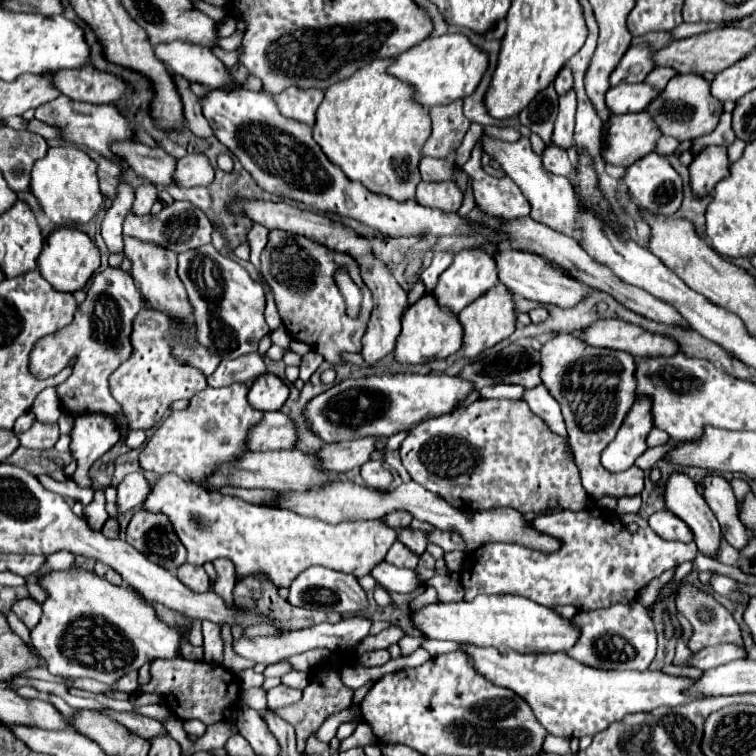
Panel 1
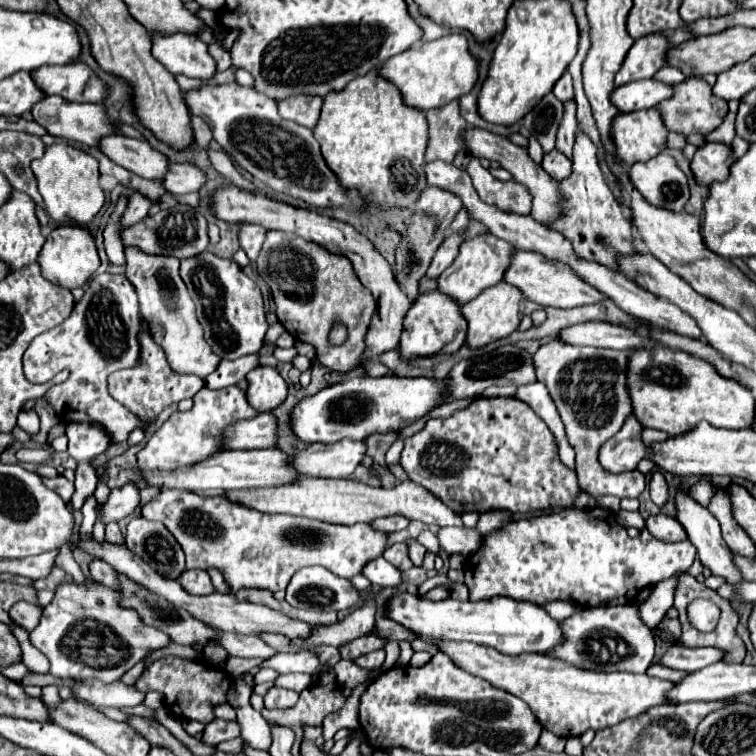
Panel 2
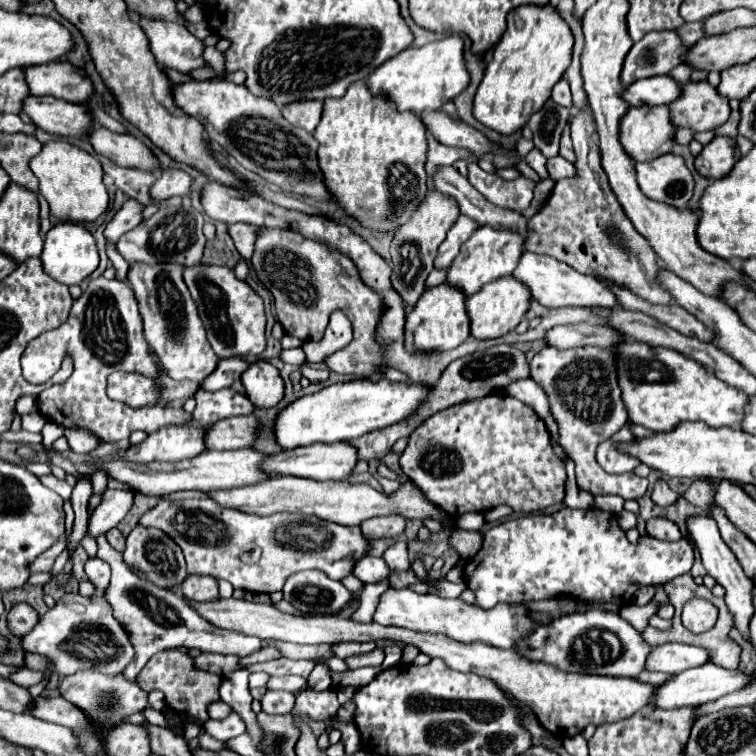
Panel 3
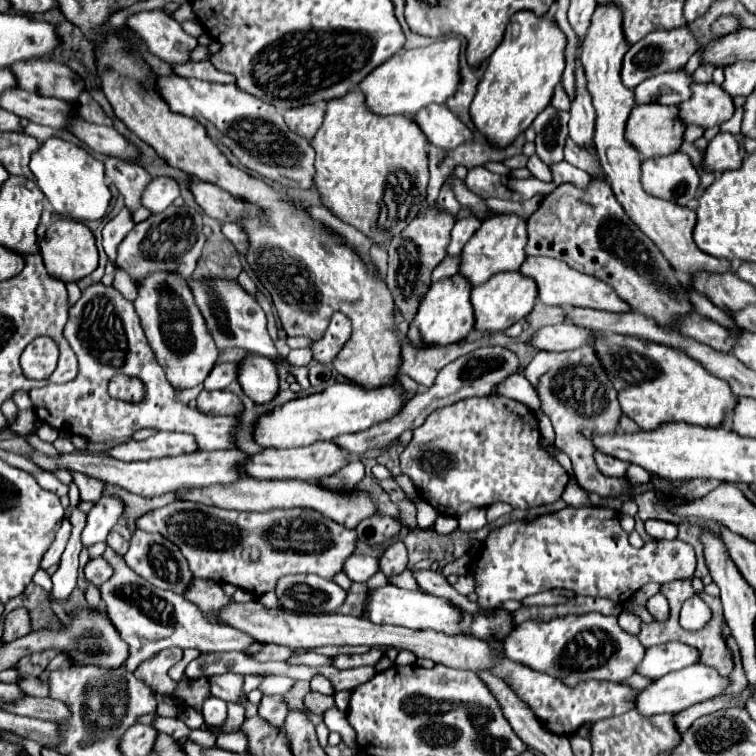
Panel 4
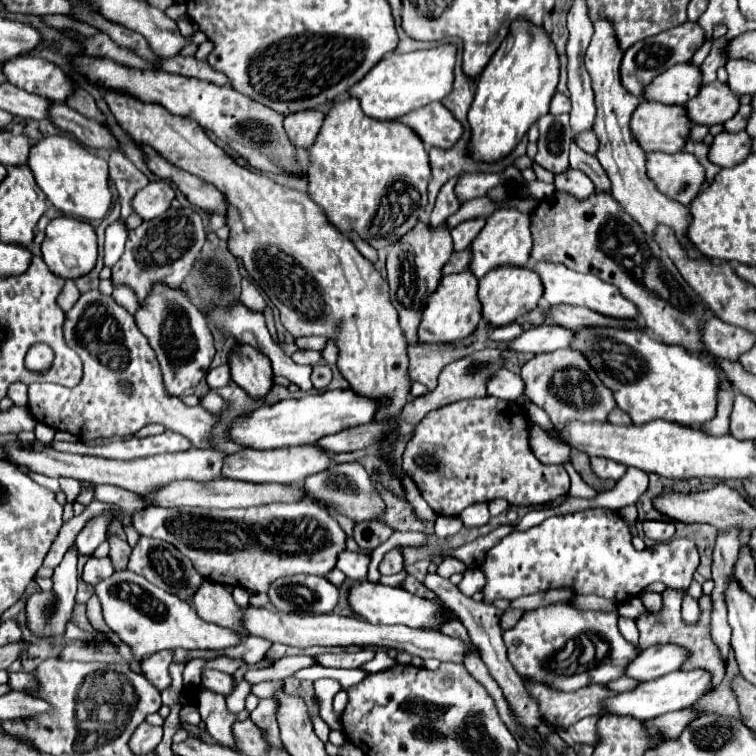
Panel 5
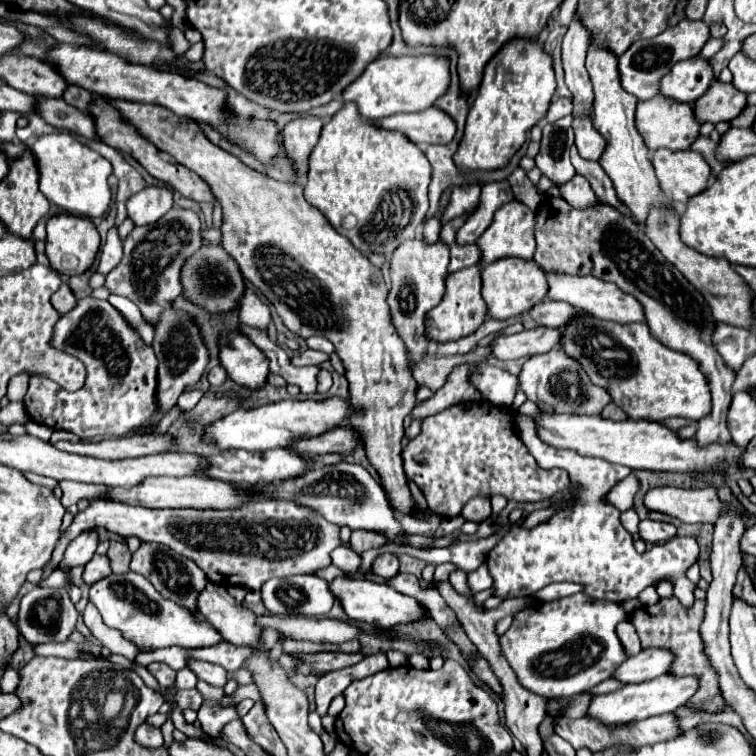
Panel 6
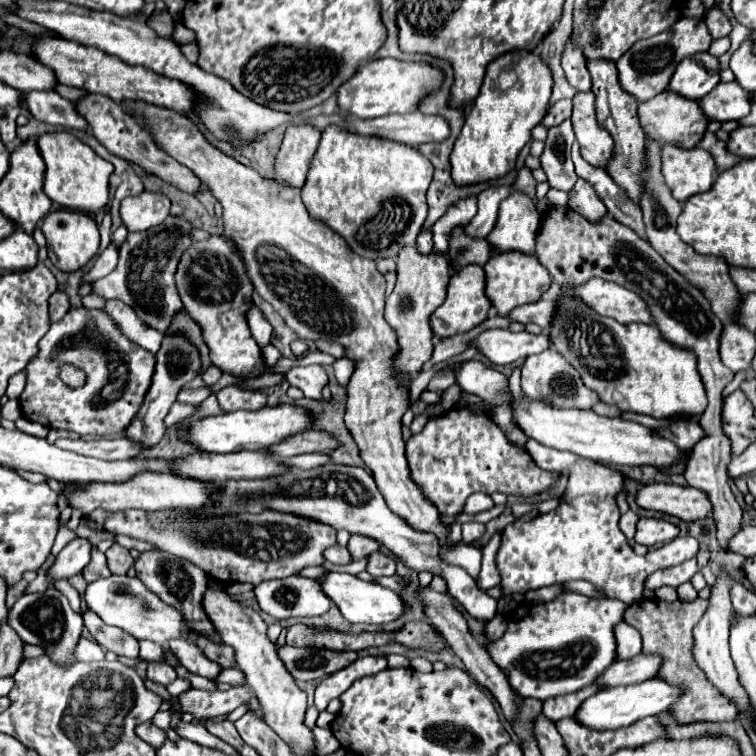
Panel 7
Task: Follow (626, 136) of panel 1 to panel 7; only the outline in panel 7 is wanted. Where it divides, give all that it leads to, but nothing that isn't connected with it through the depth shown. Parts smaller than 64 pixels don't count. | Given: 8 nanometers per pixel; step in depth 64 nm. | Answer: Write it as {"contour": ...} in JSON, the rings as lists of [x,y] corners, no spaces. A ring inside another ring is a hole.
{"contour":[[[664,90],[660,96],[654,96],[646,102],[640,102],[638,116],[640,116],[640,124],[642,124],[648,138],[660,140],[660,144],[676,144],[680,148],[698,146],[698,142],[706,134],[706,128],[710,122],[696,100],[692,102],[688,98],[682,98],[676,92],[670,92],[670,90]]]}

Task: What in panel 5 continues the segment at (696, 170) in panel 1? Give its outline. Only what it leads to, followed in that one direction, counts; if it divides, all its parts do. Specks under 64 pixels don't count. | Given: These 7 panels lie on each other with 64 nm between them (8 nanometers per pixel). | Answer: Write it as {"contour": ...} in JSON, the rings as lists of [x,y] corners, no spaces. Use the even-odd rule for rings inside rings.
{"contour":[[[720,132],[714,138],[714,144],[710,148],[710,160],[718,164],[720,168],[724,166],[736,166],[740,164],[748,154],[752,152],[752,138],[748,132]]]}

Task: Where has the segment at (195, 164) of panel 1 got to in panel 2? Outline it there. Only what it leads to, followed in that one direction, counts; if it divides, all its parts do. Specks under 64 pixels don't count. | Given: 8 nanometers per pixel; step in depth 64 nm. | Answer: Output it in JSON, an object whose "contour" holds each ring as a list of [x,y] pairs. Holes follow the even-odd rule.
{"contour":[[[170,164],[166,176],[162,178],[162,186],[170,194],[196,192],[204,182],[204,172],[192,164]]]}

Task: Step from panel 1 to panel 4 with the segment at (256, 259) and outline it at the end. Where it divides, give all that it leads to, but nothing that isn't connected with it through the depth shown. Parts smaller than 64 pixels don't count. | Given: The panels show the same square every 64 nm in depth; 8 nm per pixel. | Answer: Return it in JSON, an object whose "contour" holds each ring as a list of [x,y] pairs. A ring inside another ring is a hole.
{"contour":[[[234,222],[225,223],[224,226],[222,226],[222,234],[224,234],[226,238],[230,238],[236,250],[244,256],[248,249],[248,238],[241,225]]]}

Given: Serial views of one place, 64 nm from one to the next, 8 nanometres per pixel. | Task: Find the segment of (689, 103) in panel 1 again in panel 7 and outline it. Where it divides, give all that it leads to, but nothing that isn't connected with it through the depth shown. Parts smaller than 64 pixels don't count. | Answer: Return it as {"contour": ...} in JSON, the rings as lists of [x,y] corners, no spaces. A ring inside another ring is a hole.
{"contour":[[[720,82],[704,100],[700,100],[700,106],[710,120],[740,120],[748,116],[752,106],[752,94],[740,88],[740,84],[734,82]]]}

